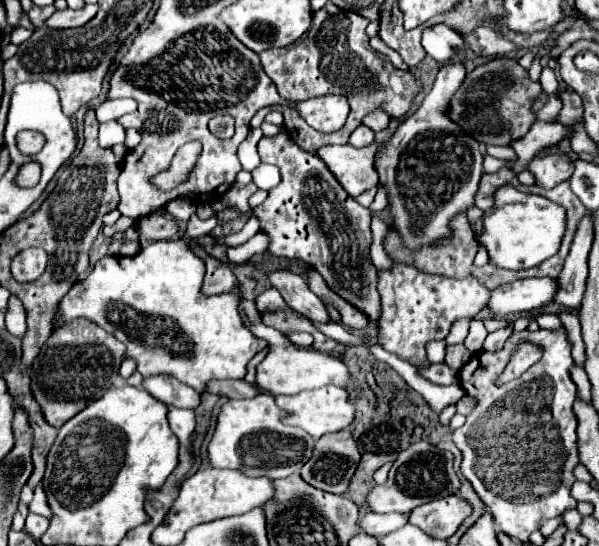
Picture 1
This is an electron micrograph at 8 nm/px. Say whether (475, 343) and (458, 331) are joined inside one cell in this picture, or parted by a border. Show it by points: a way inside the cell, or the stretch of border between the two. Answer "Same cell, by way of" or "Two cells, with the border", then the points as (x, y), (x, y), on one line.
Two cells, with the border (464, 344), (464, 341), (466, 340), (466, 337), (469, 333), (469, 324), (471, 318)

